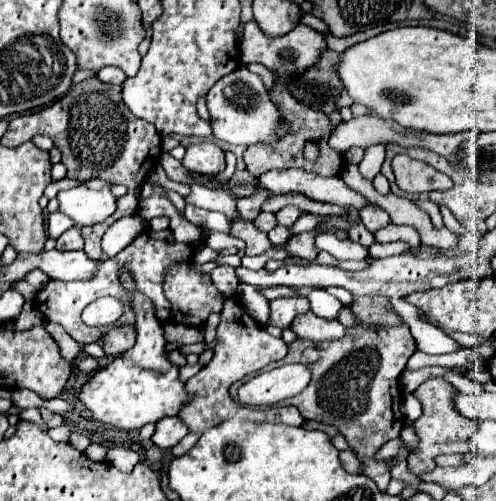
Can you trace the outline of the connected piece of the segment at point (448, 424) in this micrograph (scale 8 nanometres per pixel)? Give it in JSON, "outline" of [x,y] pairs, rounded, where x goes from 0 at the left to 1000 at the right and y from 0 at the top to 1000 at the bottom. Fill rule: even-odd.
{"outline":[[[863,756],[859,764],[851,764],[835,788],[843,792],[843,800],[855,812],[855,824],[843,840],[835,840],[839,864],[847,872],[847,888],[843,888],[843,904],[823,908],[823,940],[835,948],[855,948],[875,940],[879,926],[875,912],[879,908],[907,908],[907,904],[944,904],[948,900],[948,876],[956,872],[956,856],[960,844],[952,836],[940,836],[935,828],[923,824],[923,816],[915,812],[915,788],[919,788],[919,772],[907,768],[895,756]]]}

